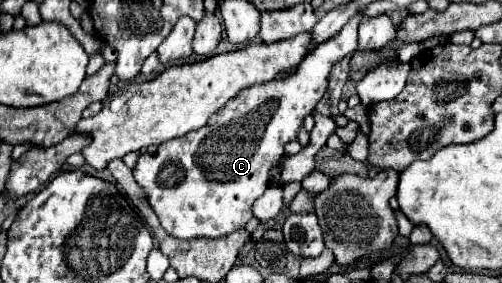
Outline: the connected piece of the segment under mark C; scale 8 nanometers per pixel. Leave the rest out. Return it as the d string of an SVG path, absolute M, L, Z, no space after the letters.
M353 17L353 21L349 21L335 37L317 45L317 49L313 49L309 57L301 61L295 73L283 79L273 79L269 83L241 89L237 97L229 99L225 107L221 107L217 113L213 113L213 117L209 117L207 125L187 133L185 137L161 143L155 153L143 153L139 157L137 165L133 167L133 177L139 183L139 187L145 191L145 197L153 207L155 215L159 217L161 227L171 237L215 239L239 231L247 225L247 221L253 217L251 207L255 199L259 199L271 185L271 171L285 155L285 145L297 141L297 135L303 129L303 119L313 113L315 105L325 95L329 71L337 61L341 61L345 55L351 55L357 49L355 37L357 37L357 17Z

